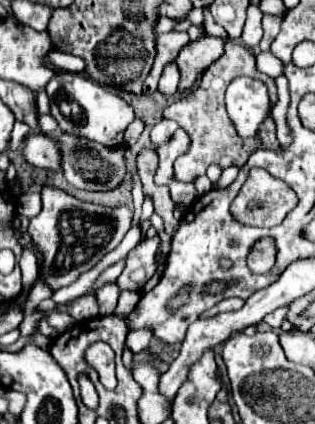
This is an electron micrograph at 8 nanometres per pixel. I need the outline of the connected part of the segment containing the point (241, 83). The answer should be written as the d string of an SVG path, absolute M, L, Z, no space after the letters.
M235 79L228 85L225 105L229 117L233 119L241 137L251 137L257 133L265 113L269 111L269 95L264 83L257 79Z

